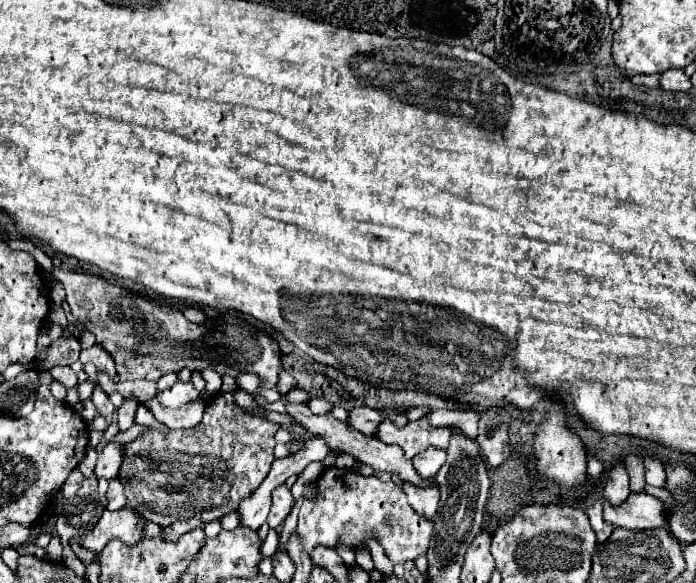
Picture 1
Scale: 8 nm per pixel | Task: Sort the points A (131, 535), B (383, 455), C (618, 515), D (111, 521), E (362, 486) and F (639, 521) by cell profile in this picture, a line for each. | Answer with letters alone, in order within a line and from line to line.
A D
B
C F
E

